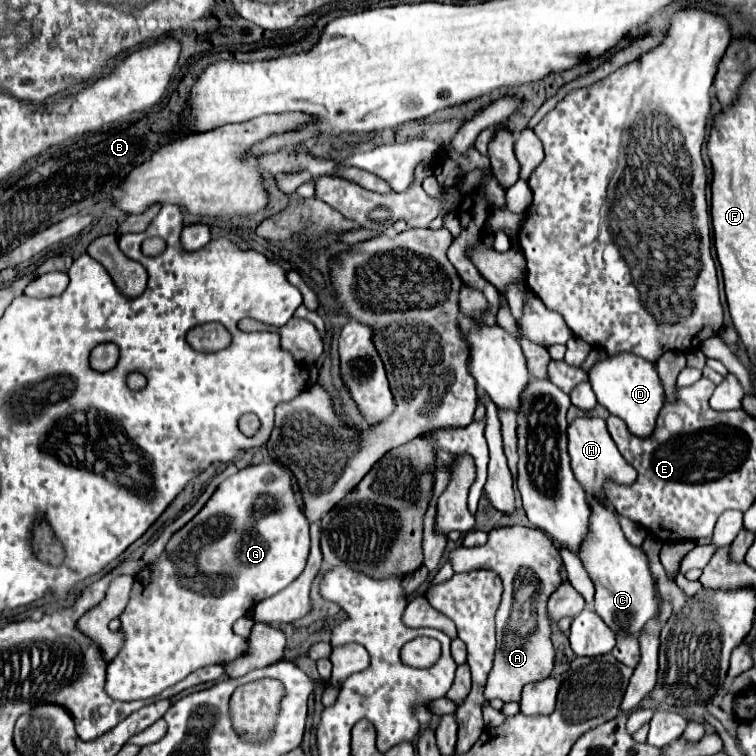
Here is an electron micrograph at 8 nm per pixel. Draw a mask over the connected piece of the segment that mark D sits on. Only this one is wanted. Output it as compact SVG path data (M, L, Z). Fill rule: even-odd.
M627 352L609 356L607 360L597 362L591 368L589 384L597 396L597 402L605 406L613 416L619 416L627 424L631 434L639 438L649 438L653 434L657 416L665 404L665 392L653 364Z

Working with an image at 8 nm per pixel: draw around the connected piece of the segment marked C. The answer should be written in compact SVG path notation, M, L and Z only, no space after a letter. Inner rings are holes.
M591 498L591 524L589 538L581 546L581 562L595 584L595 612L615 634L637 636L643 626L657 616L659 594L657 582L649 568L649 558L641 546L633 546L621 532L617 516L607 510L599 500Z

